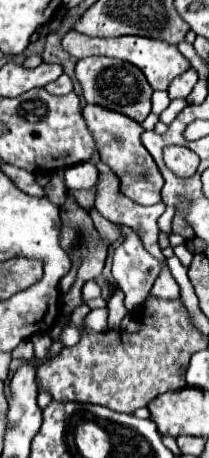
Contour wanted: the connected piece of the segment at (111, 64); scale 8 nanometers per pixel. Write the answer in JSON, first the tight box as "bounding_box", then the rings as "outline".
{"bounding_box":[75,57,151,123],"outline":[[[87,57],[77,63],[75,69],[77,81],[83,87],[83,97],[87,103],[101,105],[105,109],[123,113],[137,123],[143,123],[143,119],[151,113],[151,85],[147,83],[143,71],[131,63],[123,63],[113,57]]]}

